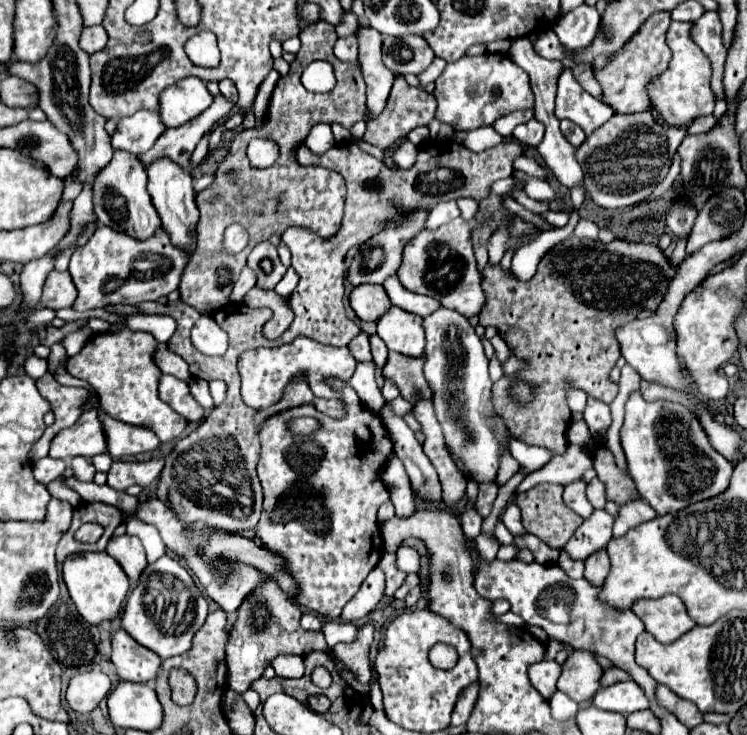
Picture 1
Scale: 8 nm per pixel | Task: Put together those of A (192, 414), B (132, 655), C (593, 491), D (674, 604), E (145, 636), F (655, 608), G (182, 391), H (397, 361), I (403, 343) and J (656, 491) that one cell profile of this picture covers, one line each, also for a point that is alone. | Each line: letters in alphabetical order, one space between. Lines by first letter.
A G
B
C
D F
E
H
I
J

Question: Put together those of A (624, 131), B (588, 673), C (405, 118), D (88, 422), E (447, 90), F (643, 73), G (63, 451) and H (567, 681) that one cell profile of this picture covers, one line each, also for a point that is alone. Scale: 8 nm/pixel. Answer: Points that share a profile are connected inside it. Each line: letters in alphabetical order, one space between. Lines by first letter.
A
B H
C
D G
E
F

